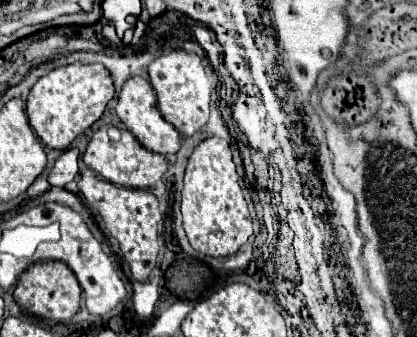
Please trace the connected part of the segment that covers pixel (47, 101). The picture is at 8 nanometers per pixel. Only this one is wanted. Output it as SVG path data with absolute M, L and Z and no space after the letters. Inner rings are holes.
M74 62L62 68L54 68L46 76L42 76L28 94L26 100L28 122L44 146L66 150L78 134L82 134L102 116L112 96L114 84L108 70L102 64Z

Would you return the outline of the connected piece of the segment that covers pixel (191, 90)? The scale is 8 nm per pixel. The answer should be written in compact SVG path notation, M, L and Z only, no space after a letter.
M174 50L166 56L156 58L148 66L148 74L150 74L150 84L156 90L158 108L164 120L168 120L184 136L196 134L206 124L210 112L210 82L200 58L192 52Z

